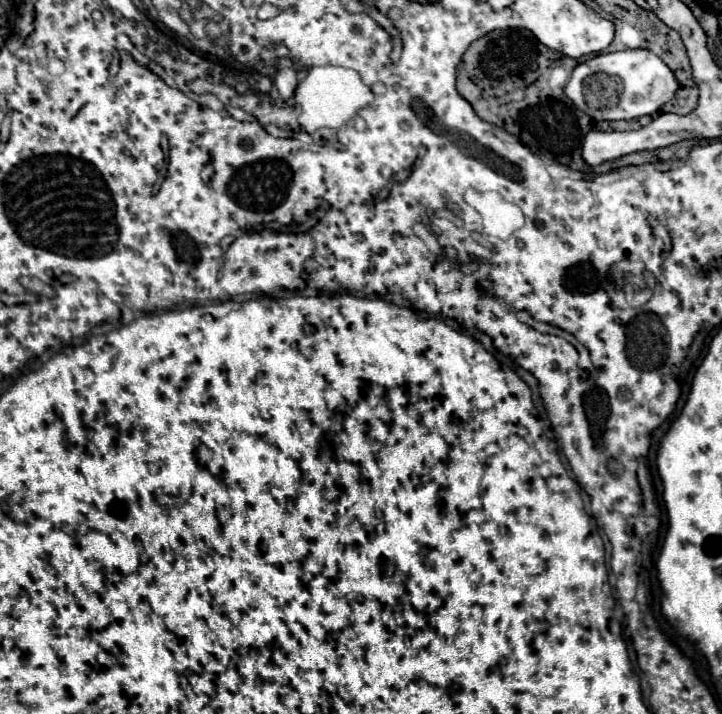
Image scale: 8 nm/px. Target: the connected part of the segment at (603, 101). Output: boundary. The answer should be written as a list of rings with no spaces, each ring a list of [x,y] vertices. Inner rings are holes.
[[[625,49],[619,53],[601,53],[573,69],[565,95],[595,121],[617,121],[651,115],[661,109],[677,91],[673,71],[647,49]]]

